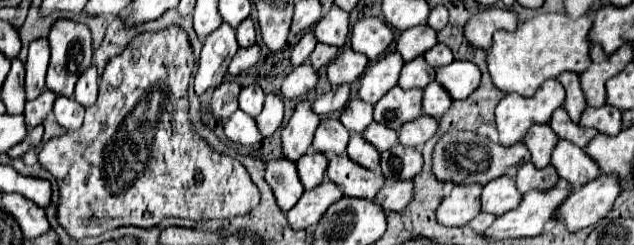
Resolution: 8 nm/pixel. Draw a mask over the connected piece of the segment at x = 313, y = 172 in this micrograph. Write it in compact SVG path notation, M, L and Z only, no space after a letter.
M308 153L296 163L296 169L298 169L300 183L304 185L304 191L310 191L324 181L326 157L322 157L322 153Z

